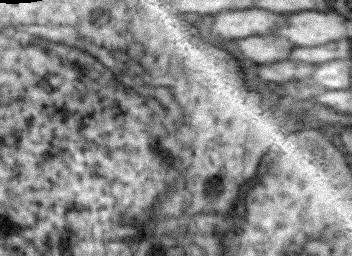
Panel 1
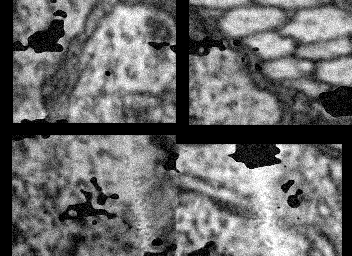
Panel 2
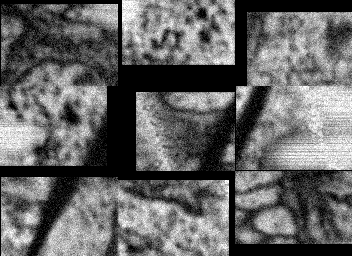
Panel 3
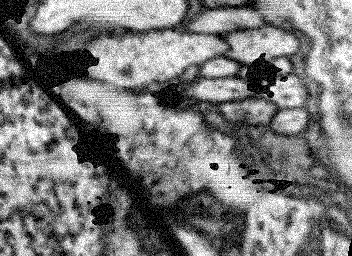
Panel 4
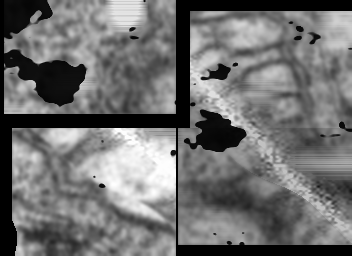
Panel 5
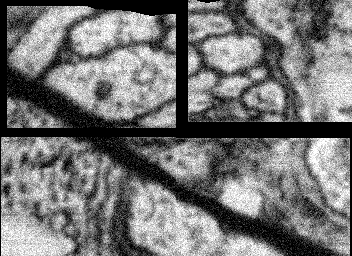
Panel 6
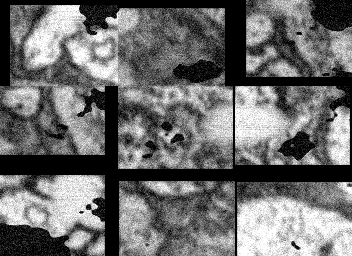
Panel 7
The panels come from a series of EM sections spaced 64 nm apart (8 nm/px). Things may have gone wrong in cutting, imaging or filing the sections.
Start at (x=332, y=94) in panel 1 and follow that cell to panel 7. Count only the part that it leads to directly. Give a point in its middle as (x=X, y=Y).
(x=24, y=100)

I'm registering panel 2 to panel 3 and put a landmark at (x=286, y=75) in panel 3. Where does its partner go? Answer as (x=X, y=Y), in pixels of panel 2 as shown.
(x=109, y=106)

